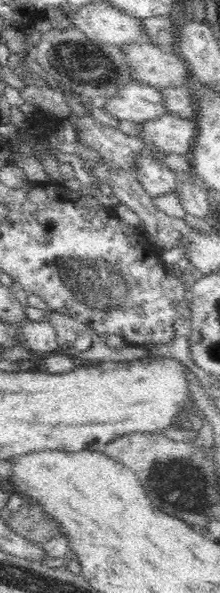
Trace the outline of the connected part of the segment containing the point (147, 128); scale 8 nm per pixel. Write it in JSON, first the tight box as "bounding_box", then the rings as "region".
{"bounding_box":[140,114,198,154],"region":[[[168,114],[141,124],[144,132],[140,139],[147,148],[155,145],[165,153],[189,154],[193,148],[198,126],[192,118]]]}

